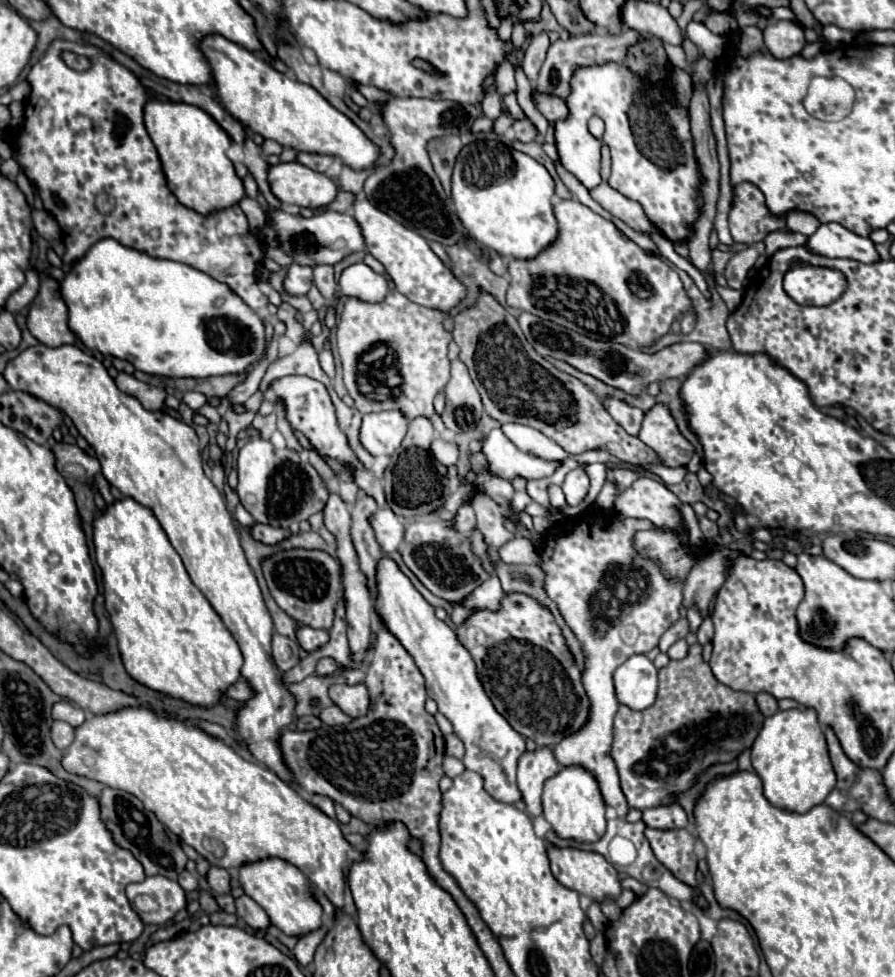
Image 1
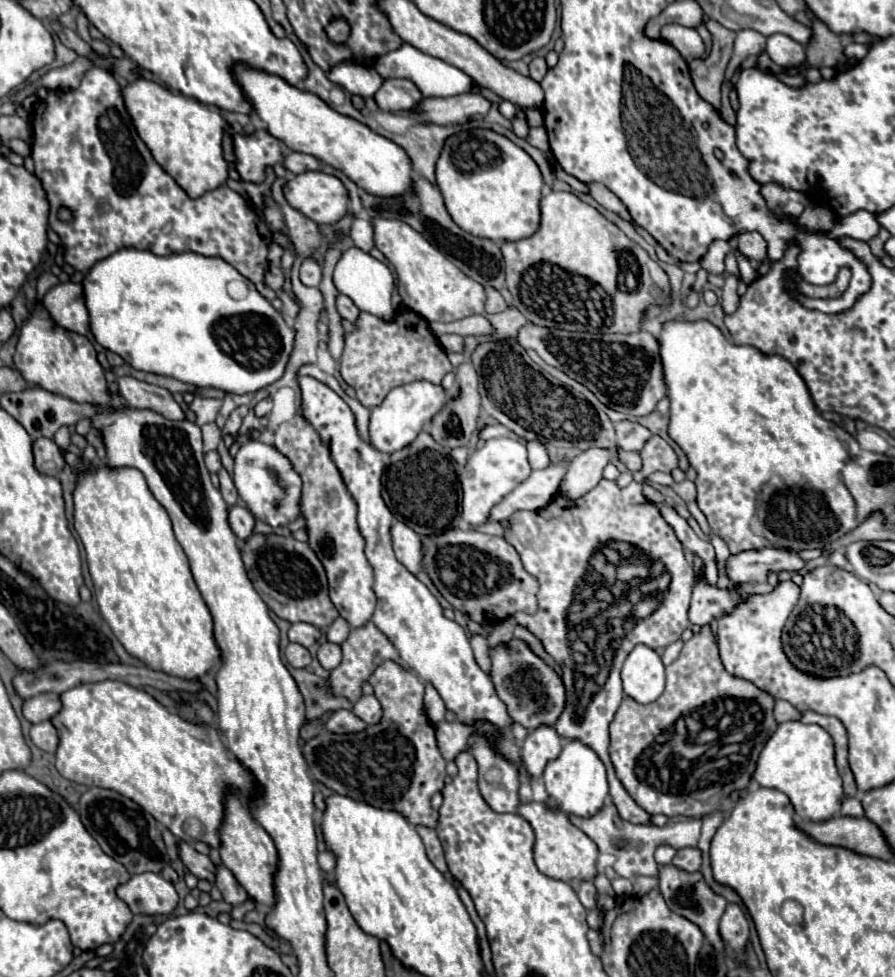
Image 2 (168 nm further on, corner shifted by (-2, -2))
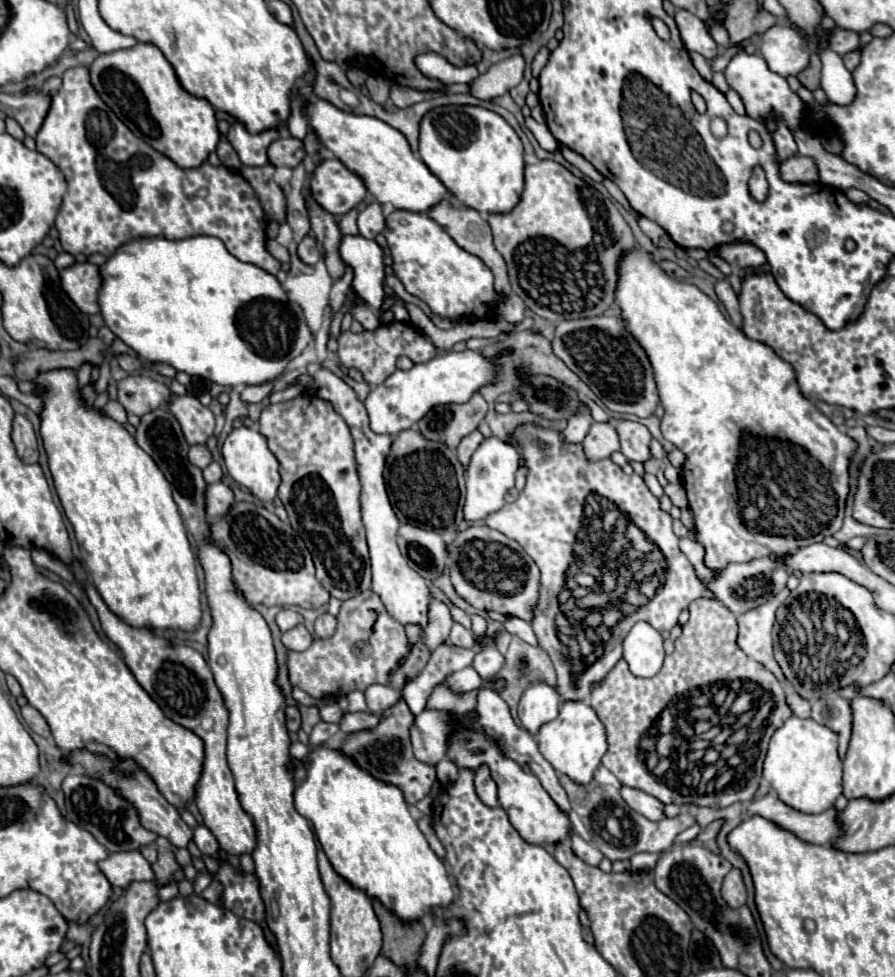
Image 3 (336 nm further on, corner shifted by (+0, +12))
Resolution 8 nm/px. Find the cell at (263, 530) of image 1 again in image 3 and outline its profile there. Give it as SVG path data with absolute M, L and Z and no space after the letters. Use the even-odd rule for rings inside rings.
M219 481L219 483L213 483L209 485L209 493L207 493L207 513L209 513L209 519L219 519L219 517L225 517L229 513L229 509L233 507L235 503L235 495L233 495L233 489Z

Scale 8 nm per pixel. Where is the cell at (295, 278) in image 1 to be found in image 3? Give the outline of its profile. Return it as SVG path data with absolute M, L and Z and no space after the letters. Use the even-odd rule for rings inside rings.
M307 235L307 237L299 243L297 255L299 255L299 259L301 259L303 263L307 263L307 265L315 265L315 263L321 259L321 247L317 245L317 241L315 241L313 235Z

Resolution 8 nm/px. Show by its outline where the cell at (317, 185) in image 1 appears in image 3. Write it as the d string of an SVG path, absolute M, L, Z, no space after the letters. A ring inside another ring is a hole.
M325 159L311 173L311 195L321 209L343 215L367 197L367 189L339 159Z

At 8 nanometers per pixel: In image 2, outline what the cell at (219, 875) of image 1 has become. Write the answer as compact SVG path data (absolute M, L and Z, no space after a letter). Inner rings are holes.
M185 841L177 843L177 851L179 851L179 859L183 861L183 865L197 879L207 879L207 881L215 883L215 865L211 863L211 859L207 855L201 855L199 851L195 851L193 845L189 845Z

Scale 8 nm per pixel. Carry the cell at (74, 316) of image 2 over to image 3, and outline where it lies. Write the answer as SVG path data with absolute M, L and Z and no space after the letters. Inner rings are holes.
M75 263L59 273L61 289L71 297L71 301L85 313L99 313L97 291L101 287L99 267L91 263Z

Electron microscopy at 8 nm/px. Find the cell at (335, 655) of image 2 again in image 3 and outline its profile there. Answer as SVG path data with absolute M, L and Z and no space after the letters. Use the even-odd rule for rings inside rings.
M329 613L319 615L315 621L315 637L329 639L329 637L333 637L335 627L337 627L337 619L333 615L329 615Z

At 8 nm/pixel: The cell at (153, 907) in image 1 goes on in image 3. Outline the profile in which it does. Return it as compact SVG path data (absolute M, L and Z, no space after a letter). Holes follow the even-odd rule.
M113 853L105 861L99 861L101 871L109 879L111 885L127 889L135 881L153 881L155 873L151 863L137 853Z

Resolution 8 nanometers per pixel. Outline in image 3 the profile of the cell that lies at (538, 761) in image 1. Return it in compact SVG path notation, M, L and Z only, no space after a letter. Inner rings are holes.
M543 681L531 685L529 689L523 691L521 703L519 703L521 729L525 729L529 735L537 735L541 725L557 719L559 705L561 705L561 699L557 697L555 687Z

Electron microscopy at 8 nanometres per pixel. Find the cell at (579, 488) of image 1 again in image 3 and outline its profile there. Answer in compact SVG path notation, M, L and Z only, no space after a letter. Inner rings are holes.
M593 423L581 445L589 461L599 461L619 451L619 437L613 423Z

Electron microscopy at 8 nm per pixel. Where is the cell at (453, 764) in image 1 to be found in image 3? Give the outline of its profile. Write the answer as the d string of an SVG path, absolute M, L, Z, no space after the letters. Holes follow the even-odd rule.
M441 759L437 763L437 779L445 785L449 781L455 781L455 777L457 777L457 765L449 759Z

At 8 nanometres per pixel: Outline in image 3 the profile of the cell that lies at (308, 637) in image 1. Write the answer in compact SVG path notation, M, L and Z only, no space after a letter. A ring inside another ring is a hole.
M281 609L277 613L277 625L279 625L281 631L289 631L289 629L301 625L301 623L303 623L303 615L293 611L293 609Z

